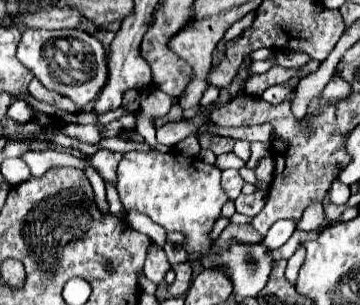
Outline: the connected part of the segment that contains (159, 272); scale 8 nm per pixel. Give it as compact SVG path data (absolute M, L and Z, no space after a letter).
M153 246L145 260L145 276L155 284L165 284L165 274L171 270L171 264L167 262L167 256L161 246Z

